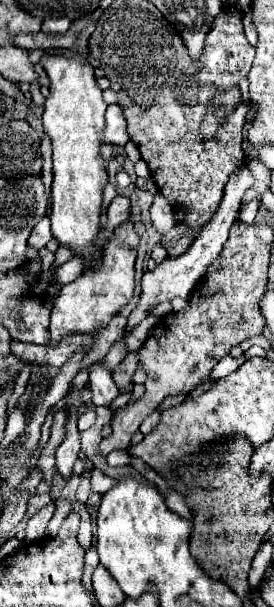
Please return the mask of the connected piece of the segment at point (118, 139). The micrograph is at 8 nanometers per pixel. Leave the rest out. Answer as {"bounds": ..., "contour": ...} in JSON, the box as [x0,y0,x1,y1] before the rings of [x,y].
{"bounds":[101,104,129,146],"contour":[[[117,104],[107,106],[105,128],[101,132],[101,138],[105,144],[113,144],[113,146],[125,146],[129,142],[129,136],[125,130],[125,116],[123,116],[121,106],[117,106]]]}

